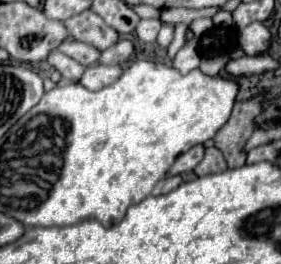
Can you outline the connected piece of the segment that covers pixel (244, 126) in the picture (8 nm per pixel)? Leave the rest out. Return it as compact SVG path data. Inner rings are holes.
M257 94L255 98L245 102L235 102L229 122L215 134L215 148L223 152L229 168L239 168L245 164L245 144L251 132L257 128L255 118L259 114L263 114L263 94Z

